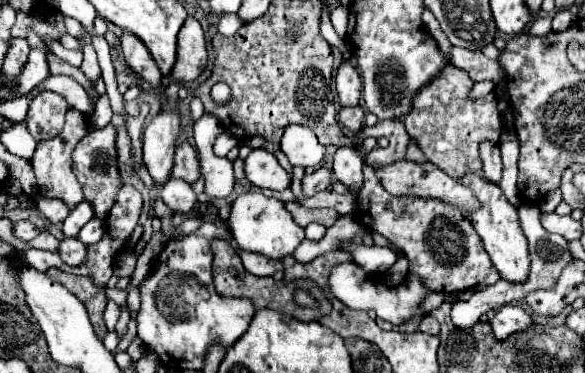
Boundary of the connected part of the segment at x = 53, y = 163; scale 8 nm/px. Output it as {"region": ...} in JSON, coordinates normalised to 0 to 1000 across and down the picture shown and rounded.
{"region":[[[116,295],[113,306],[113,332],[106,359],[99,359],[99,370],[89,370],[85,381],[65,381],[58,424],[55,424],[55,450],[62,466],[62,499],[65,499],[65,520],[79,525],[79,531],[99,531],[106,536],[120,563],[126,563],[140,536],[140,499],[133,493],[133,483],[126,477],[126,461],[120,450],[120,413],[126,402],[126,391],[150,359],[150,332],[147,332],[147,311],[133,295]]]}

